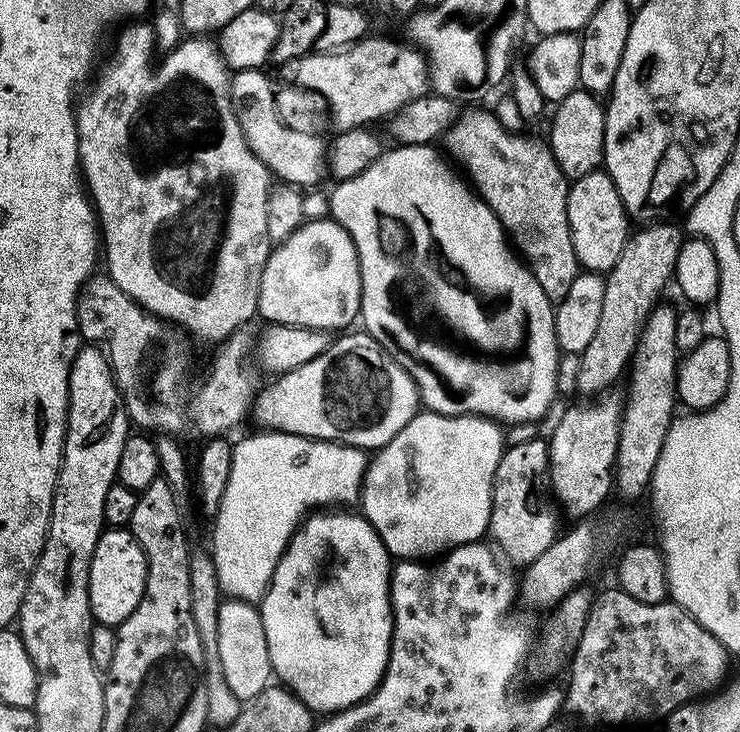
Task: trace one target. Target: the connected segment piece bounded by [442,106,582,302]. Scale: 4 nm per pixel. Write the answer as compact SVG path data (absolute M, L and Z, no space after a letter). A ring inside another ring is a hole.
M480 106L469 108L472 108L469 112L461 111L457 115L455 123L442 136L442 143L448 147L447 155L463 169L475 191L496 213L515 251L528 265L548 299L562 301L582 269L571 237L558 236L557 225L552 225L547 218L556 222L564 220L561 215L564 211L562 198L568 198L568 194L562 194L562 188L570 186L556 184L556 176L552 176L556 159L551 147L543 139L540 141L532 136L515 136L500 125L494 113L483 112ZM538 192L540 196L546 196L544 206L537 206L532 201L532 194ZM554 196L558 196L558 202Z

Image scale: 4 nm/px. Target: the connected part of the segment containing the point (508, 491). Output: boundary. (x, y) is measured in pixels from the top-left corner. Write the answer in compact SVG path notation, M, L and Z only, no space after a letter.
M547 439L509 443L500 456L498 470L494 470L492 513L487 531L491 543L498 546L509 565L533 564L558 539L561 528L556 512L558 508L548 479Z

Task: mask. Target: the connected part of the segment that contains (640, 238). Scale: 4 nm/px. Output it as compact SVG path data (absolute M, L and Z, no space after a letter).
M648 222L631 233L618 254L618 262L604 276L605 294L603 295L602 314L598 328L584 352L579 353L580 365L576 368L576 388L581 397L596 398L607 392L620 375L625 375L631 365L636 344L640 341L640 331L648 320L652 309L661 303L660 291L673 279L678 250L686 239L685 233L676 224Z

